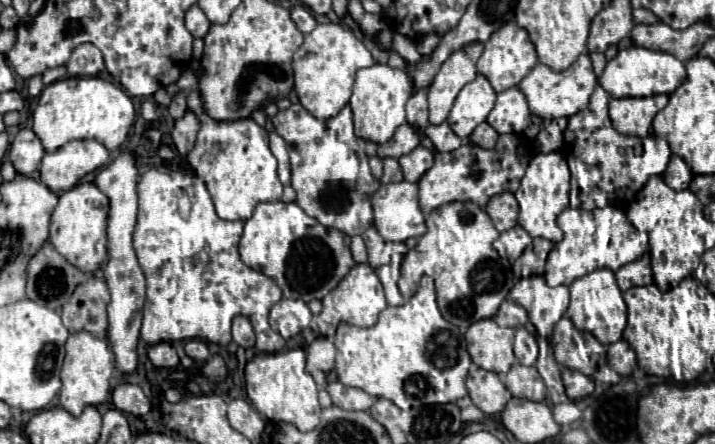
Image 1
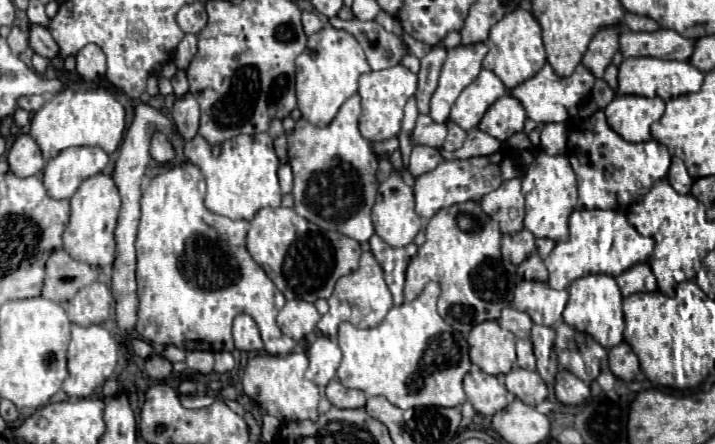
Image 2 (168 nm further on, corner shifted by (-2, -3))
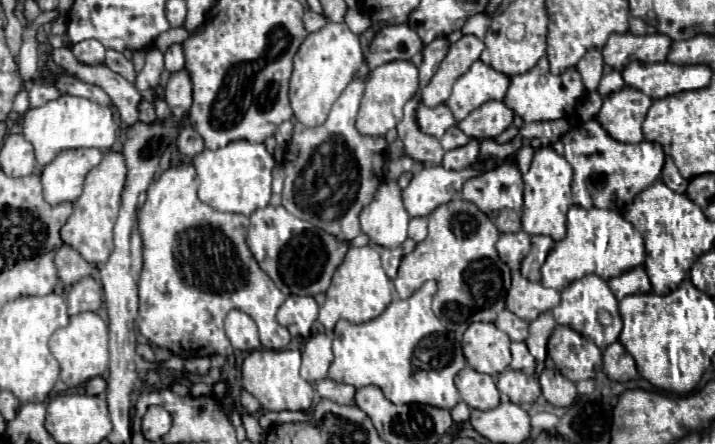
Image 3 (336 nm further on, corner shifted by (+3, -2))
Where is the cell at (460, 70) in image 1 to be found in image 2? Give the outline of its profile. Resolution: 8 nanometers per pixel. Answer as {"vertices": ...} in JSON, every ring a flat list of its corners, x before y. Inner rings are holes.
{"vertices":[[483,42,471,46,457,46,447,50,447,60,441,70,439,86,431,98,431,118,439,124,447,122,449,112,463,92,477,74,481,72,481,62,487,54,487,46]]}

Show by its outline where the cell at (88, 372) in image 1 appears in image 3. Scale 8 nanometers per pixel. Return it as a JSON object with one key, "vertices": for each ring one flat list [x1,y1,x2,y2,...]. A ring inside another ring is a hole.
{"vertices":[[78,313,70,317,68,327,58,329,50,337,50,351,60,363,60,379,68,387,84,385,88,379,108,371,108,327,98,313]]}

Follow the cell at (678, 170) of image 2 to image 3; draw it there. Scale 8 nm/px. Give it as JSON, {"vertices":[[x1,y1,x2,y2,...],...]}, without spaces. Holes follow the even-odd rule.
{"vertices":[[666,157,666,163,664,163,664,169,662,169,662,181,676,193,686,193,686,187,688,187,688,181,680,175,678,167,674,165,674,161,670,157]]}

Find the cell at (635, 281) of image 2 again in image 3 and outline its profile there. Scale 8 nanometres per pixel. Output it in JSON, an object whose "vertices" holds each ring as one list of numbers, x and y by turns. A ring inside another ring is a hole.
{"vertices":[[644,267,630,269,630,271,610,279,608,283,610,283,610,289,614,291,618,301,624,299,626,295,632,295,632,293,650,293,650,281,648,281]]}

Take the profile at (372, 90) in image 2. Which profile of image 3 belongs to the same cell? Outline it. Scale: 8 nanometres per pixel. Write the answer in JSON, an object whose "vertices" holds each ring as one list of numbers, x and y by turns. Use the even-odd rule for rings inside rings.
{"vertices":[[390,61,382,67,376,67,366,83,366,91,356,119,356,129,362,135,384,135,388,129,394,129,402,121,404,103,410,101,418,89,420,89,418,67,412,65,410,61]]}

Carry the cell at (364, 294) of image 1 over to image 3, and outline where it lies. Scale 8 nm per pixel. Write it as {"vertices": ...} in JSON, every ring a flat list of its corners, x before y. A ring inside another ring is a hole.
{"vertices":[[366,245,366,247,350,247,346,253,346,259,338,265,332,283,326,291,326,301,320,307,320,317,318,321,330,331,336,321,346,319,352,323,364,323,370,319,376,319,392,301,392,281,388,279,388,275,382,269,380,263,380,255,378,251,374,251,374,247]]}

